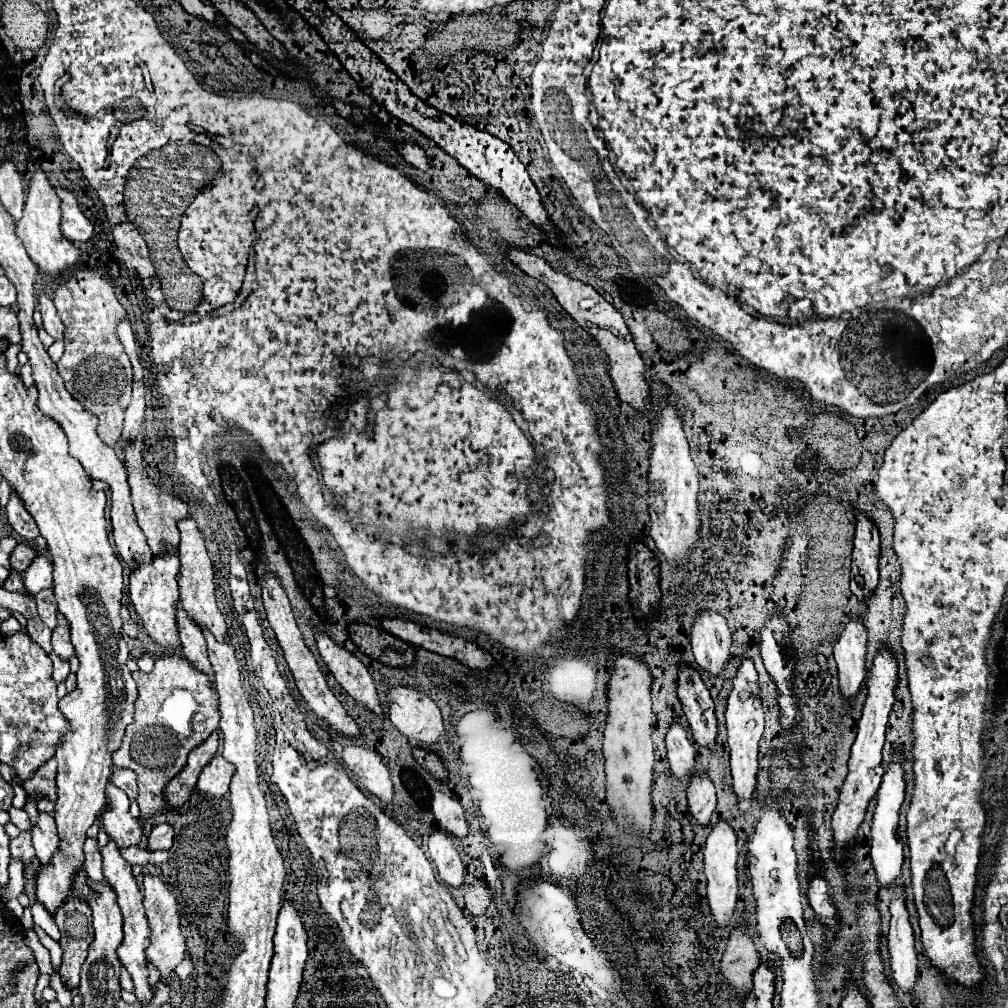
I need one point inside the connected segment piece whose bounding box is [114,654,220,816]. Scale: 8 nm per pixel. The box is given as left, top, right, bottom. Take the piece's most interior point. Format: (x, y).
(177, 707)

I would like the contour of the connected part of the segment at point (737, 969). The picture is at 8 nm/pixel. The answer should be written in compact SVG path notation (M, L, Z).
M736 924L728 936L728 946L724 958L720 962L720 970L724 978L732 984L732 988L746 996L752 984L754 968L760 964L760 954L746 930L744 924Z

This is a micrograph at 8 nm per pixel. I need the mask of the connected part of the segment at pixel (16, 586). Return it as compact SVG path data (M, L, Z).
M14 572L14 574L8 576L8 580L4 582L4 588L6 588L6 590L12 590L12 592L20 592L20 594L30 596L30 592L24 588L24 584L22 584L22 576L20 576L18 572Z

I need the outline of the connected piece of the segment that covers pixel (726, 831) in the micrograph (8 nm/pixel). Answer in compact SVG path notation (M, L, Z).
M720 820L718 824L712 826L712 832L704 846L704 872L708 878L708 902L710 902L710 908L712 908L718 928L724 928L730 922L736 900L738 900L738 870L736 870L736 866L738 866L738 836L726 820Z

